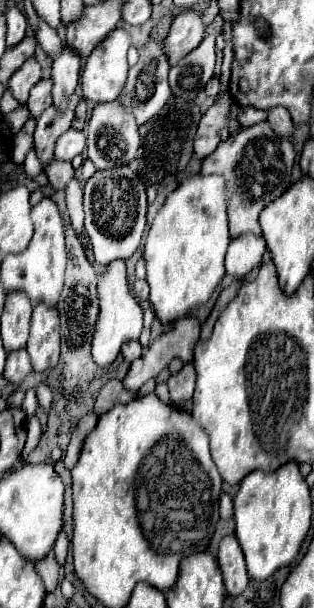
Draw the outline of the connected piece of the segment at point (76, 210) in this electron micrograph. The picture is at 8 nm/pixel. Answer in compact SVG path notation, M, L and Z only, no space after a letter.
M72 177L72 181L66 185L66 205L68 205L68 215L70 215L70 221L72 221L74 229L76 229L76 233L78 233L78 237L80 237L82 245L86 247L86 255L88 255L88 261L92 261L92 263L94 263L94 269L96 269L98 273L102 273L102 271L106 271L106 267L104 267L104 265L98 265L98 263L94 261L94 255L92 255L92 247L90 247L88 235L86 235L86 231L84 231L82 195L84 195L84 191L82 191L82 183L80 183L80 179L78 179L78 177Z

